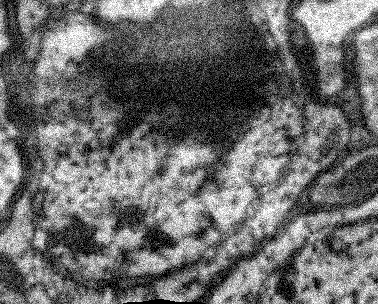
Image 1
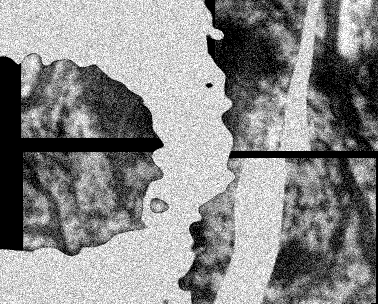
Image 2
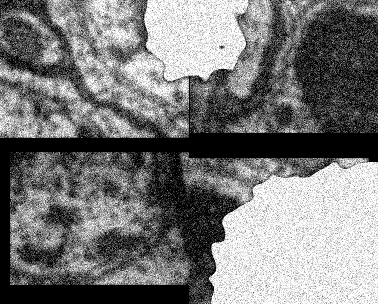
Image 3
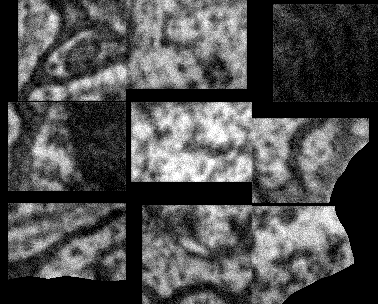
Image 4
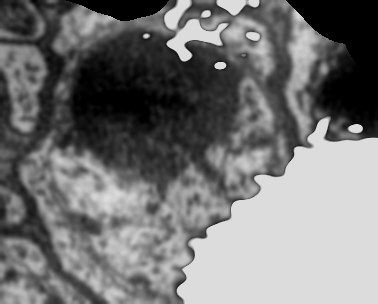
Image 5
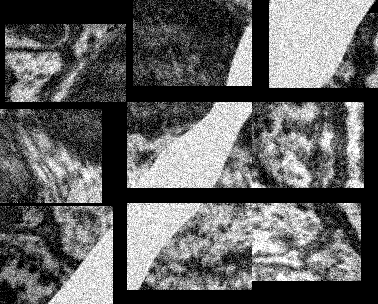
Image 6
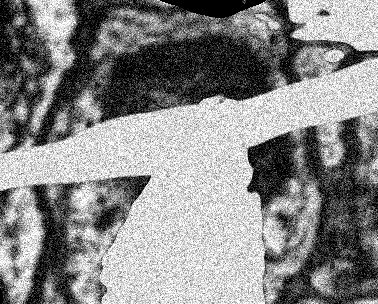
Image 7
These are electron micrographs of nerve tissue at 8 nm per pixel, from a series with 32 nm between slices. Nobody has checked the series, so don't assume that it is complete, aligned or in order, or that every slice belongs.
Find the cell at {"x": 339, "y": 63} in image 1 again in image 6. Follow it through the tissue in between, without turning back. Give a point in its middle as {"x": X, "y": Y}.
{"x": 37, "y": 68}

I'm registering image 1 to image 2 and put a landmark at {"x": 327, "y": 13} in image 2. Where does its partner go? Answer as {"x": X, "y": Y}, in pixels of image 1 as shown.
{"x": 19, "y": 6}

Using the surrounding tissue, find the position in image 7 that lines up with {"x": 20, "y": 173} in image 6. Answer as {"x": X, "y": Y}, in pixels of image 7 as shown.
{"x": 340, "y": 211}

